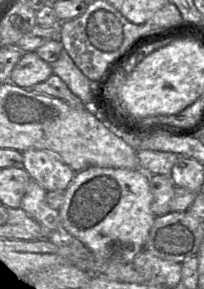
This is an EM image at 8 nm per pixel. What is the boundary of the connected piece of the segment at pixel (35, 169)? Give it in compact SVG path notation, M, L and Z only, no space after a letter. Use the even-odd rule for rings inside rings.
M30 150L23 153L22 167L31 180L38 183L47 193L64 193L75 176L69 166L48 151Z

